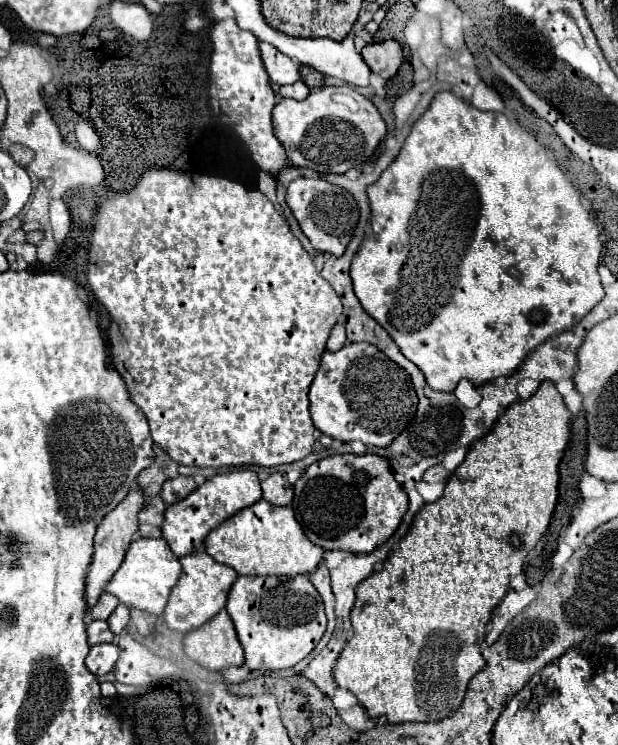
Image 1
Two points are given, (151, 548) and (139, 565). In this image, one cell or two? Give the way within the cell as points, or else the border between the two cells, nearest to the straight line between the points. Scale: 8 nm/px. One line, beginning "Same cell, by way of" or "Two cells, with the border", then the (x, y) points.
Same cell, by way of (139, 555)

